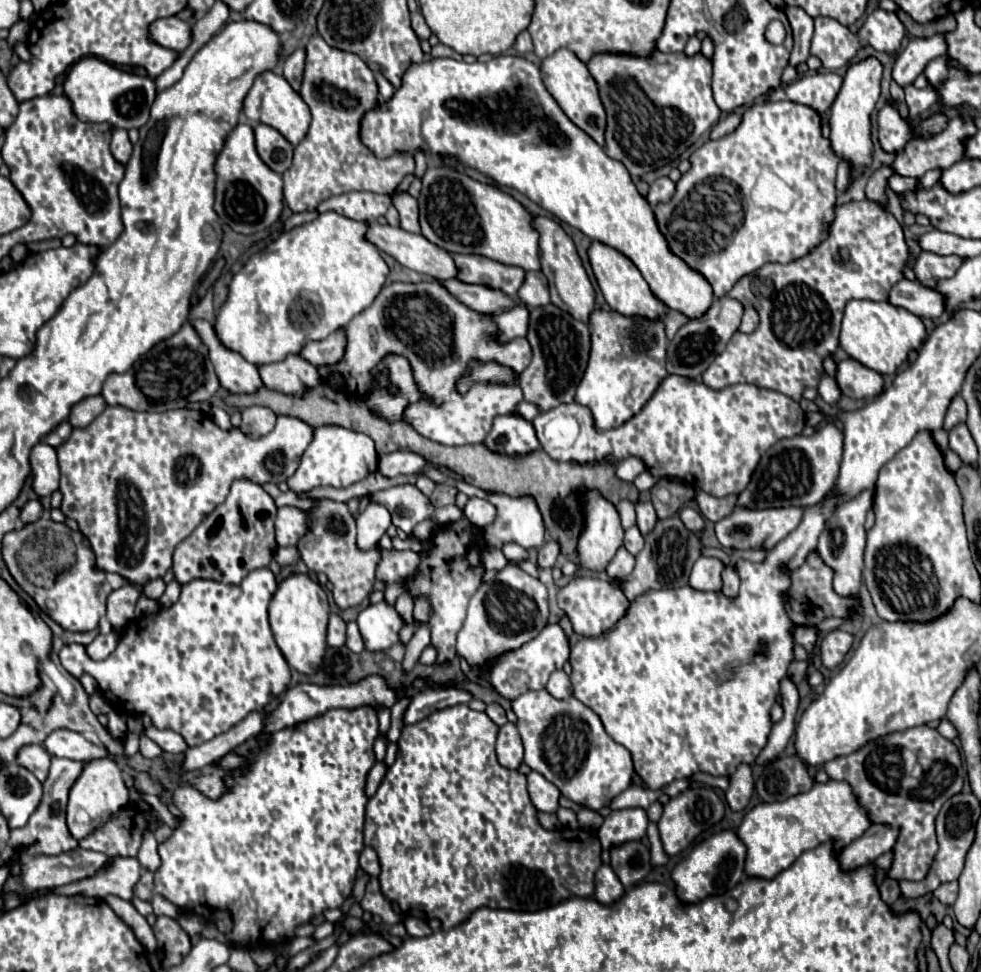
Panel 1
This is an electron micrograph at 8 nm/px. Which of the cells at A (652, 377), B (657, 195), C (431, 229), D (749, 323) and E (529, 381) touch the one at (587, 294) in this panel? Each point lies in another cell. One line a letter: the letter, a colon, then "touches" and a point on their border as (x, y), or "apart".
A: touches (590, 314)
B: apart
C: touches (538, 241)
D: apart
E: touches (568, 313)

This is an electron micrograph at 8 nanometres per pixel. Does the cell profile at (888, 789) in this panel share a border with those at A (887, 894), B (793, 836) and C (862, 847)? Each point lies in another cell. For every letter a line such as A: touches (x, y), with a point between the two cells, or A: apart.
A: touches (892, 878)
B: touches (855, 796)
C: touches (890, 825)

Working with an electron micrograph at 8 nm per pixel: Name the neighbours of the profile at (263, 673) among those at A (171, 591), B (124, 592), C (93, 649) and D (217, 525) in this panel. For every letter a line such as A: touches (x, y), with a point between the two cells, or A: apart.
A: touches (176, 602)
B: touches (128, 622)
C: touches (106, 656)
D: touches (223, 581)

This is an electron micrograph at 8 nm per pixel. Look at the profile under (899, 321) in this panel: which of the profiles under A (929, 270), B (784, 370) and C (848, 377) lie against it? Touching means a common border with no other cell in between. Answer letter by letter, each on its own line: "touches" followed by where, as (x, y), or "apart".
A: apart
B: touches (845, 307)
C: touches (866, 366)

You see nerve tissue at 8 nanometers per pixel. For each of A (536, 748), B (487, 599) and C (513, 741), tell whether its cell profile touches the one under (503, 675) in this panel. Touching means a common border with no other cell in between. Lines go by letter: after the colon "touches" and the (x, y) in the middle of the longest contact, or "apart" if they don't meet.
A: touches (526, 691)
B: touches (509, 649)
C: apart

